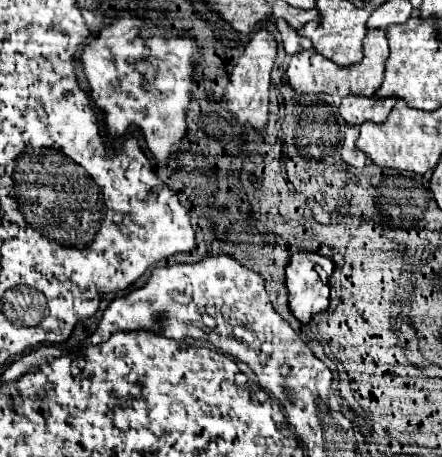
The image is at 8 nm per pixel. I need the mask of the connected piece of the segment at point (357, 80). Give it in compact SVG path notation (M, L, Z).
M369 30L363 40L363 62L355 66L335 66L329 58L323 58L315 48L301 50L299 54L293 54L287 68L289 84L299 94L331 94L331 96L347 96L349 92L371 96L383 82L383 66L387 60L387 34L385 30Z

